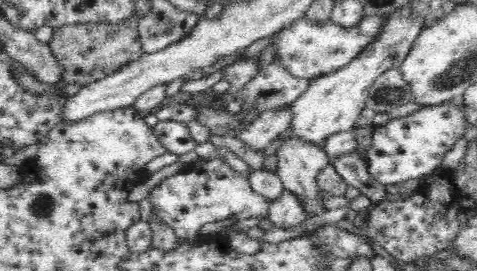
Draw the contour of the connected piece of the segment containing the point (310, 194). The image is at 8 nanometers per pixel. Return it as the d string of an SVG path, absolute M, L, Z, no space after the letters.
M288 138L278 149L278 157L276 174L281 179L285 191L291 193L299 201L305 217L312 219L312 217L326 213L326 203L322 202L324 201L324 189L318 184L318 175L329 164L329 159L322 146L297 143L297 141Z

